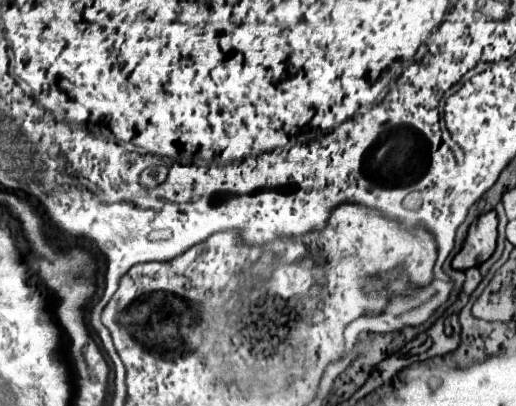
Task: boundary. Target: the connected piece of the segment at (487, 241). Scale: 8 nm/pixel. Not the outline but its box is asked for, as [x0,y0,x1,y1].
[452,210,498,270]

